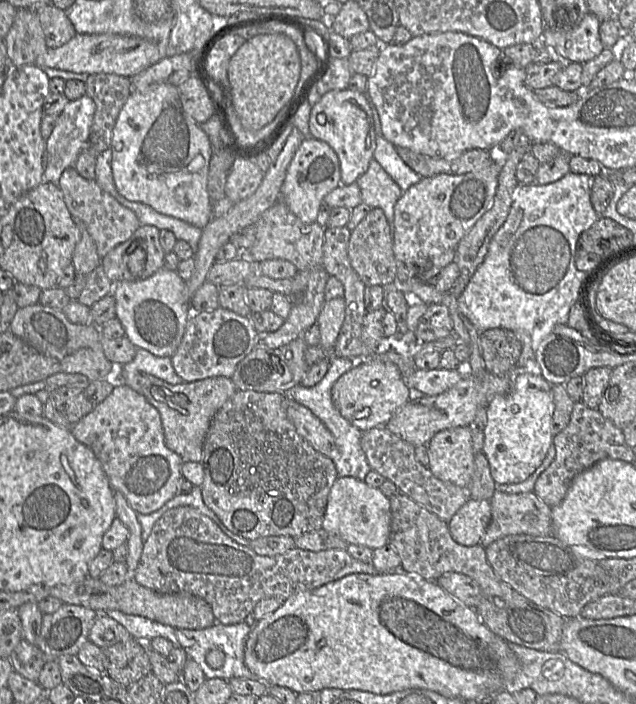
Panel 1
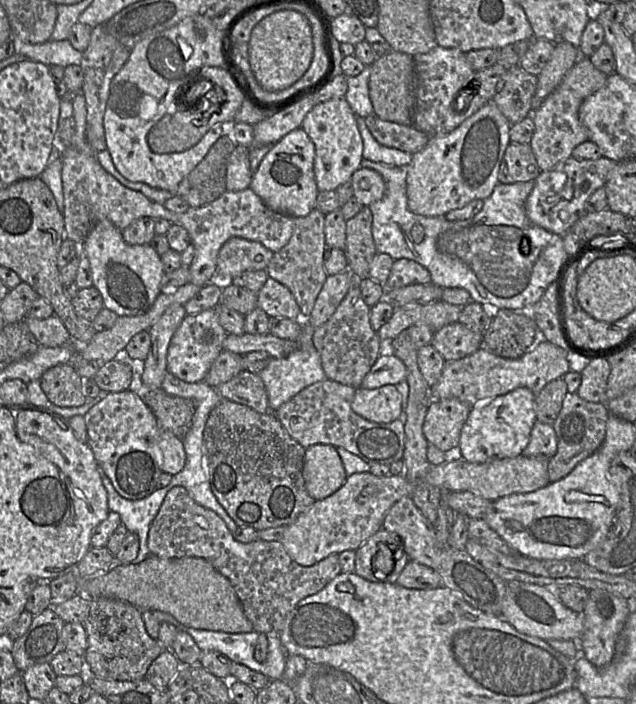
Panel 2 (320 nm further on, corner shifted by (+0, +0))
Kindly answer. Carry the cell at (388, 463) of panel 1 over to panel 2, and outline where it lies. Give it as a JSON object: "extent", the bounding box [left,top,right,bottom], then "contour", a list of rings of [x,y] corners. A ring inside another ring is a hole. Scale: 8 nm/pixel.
{"extent":[275,379,404,466],"contour":[[[326,379],[299,392],[281,405],[275,415],[287,433],[306,449],[316,444],[342,447],[370,466],[390,466],[396,461],[403,460],[404,417],[390,423],[376,423],[362,418],[351,407],[355,392],[354,387]]]}

